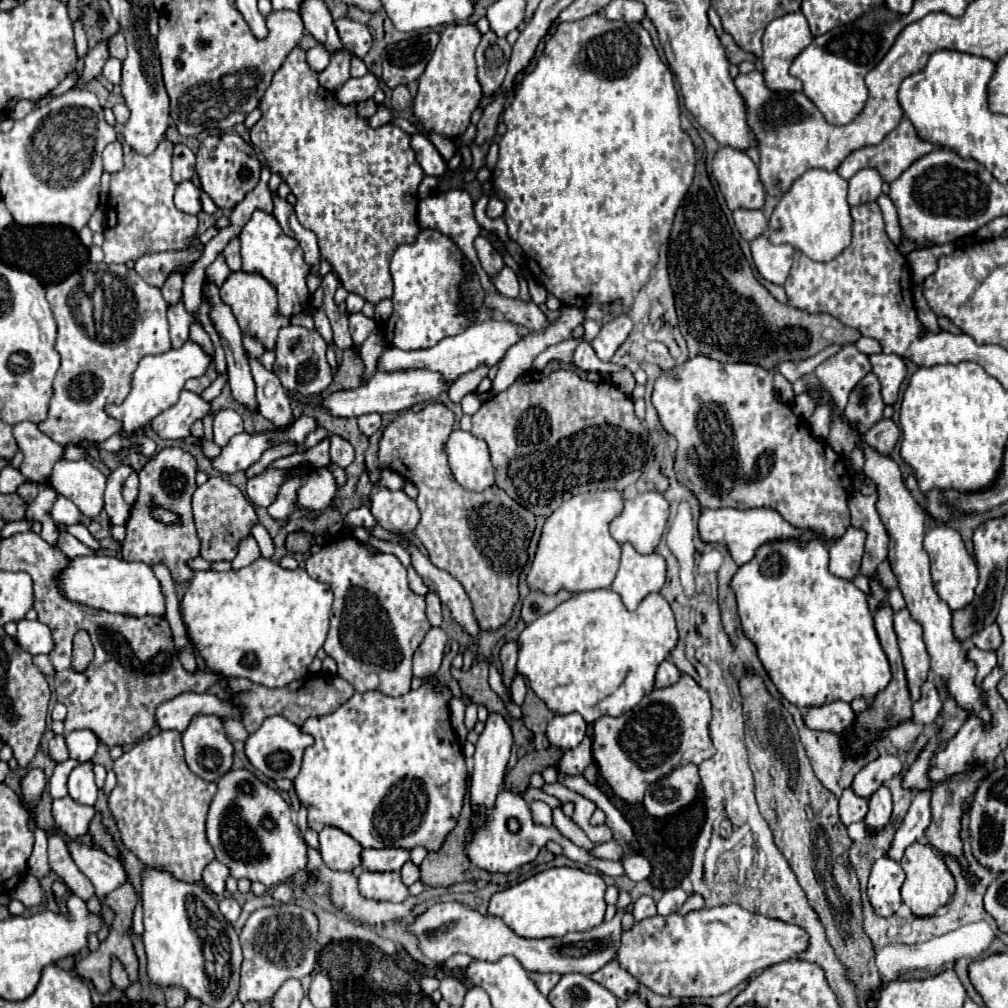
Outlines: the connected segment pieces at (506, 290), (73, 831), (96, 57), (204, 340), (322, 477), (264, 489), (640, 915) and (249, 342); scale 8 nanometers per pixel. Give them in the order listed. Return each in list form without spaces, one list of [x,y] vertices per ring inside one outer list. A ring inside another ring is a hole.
[[[503,267],[503,271],[493,279],[495,289],[505,297],[519,297],[519,283],[517,275],[511,267]]]
[[[69,797],[53,801],[53,819],[55,825],[67,837],[83,837],[89,831],[89,823],[95,815],[95,809],[89,805],[81,805]]]
[[[101,41],[95,49],[91,49],[91,51],[85,55],[85,67],[83,67],[83,73],[79,75],[79,81],[77,81],[75,89],[83,87],[83,85],[87,85],[91,79],[99,77],[103,65],[105,65],[105,61],[107,61],[107,57],[109,57],[109,53],[107,53],[107,43]]]
[[[193,323],[193,327],[191,327],[191,333],[189,333],[189,337],[195,341],[195,343],[199,343],[209,355],[213,355],[213,343],[211,343],[211,339],[209,339],[209,335],[205,333],[205,329],[199,325],[199,323]]]
[[[321,467],[319,473],[317,469],[311,469],[307,483],[297,493],[299,507],[311,509],[311,515],[315,515],[317,511],[323,511],[329,505],[329,501],[335,495],[335,489],[337,489],[335,475],[331,473],[329,467]]]
[[[267,469],[261,475],[251,477],[247,481],[247,497],[251,499],[253,505],[269,507],[285,477],[287,477],[287,471],[273,471],[273,469]]]
[[[643,895],[635,901],[635,907],[633,907],[633,917],[635,921],[643,921],[647,917],[653,917],[657,913],[657,903],[653,897],[649,895]]]
[[[245,335],[243,337],[243,347],[245,347],[245,353],[249,355],[249,357],[261,357],[263,355],[263,345],[261,345],[261,341],[257,339],[257,337],[251,337],[251,335]]]

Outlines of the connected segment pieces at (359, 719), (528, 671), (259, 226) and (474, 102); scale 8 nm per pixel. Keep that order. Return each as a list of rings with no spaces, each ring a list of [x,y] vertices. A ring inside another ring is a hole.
[[[423,683],[419,689],[409,691],[407,695],[401,697],[389,697],[389,695],[381,695],[381,691],[365,691],[365,693],[355,693],[349,701],[345,701],[335,713],[323,715],[323,717],[311,717],[301,725],[301,731],[309,733],[315,743],[311,747],[305,749],[303,755],[303,765],[299,775],[293,779],[293,789],[301,801],[303,807],[307,807],[309,811],[309,827],[313,831],[321,831],[323,827],[337,827],[341,831],[345,831],[347,835],[351,835],[355,841],[361,843],[361,847],[369,849],[369,847],[403,847],[403,849],[413,849],[417,845],[425,845],[429,851],[437,851],[443,843],[443,839],[447,837],[447,833],[455,827],[457,817],[461,813],[463,807],[463,795],[465,795],[465,779],[467,779],[467,767],[463,761],[463,753],[461,753],[461,743],[451,727],[451,719],[449,719],[449,699],[451,693],[443,691],[443,693],[435,693],[433,687],[429,683]]]
[[[595,589],[595,591],[585,591],[585,593],[579,593],[579,595],[573,595],[571,599],[563,601],[561,605],[557,605],[553,611],[541,615],[539,619],[535,619],[533,623],[529,623],[521,635],[519,635],[519,659],[517,659],[517,673],[523,675],[525,679],[529,679],[529,685],[531,689],[535,691],[535,695],[539,699],[545,701],[545,705],[553,711],[553,713],[559,713],[559,715],[565,715],[565,713],[581,713],[583,719],[587,723],[593,723],[595,719],[603,717],[603,715],[611,715],[611,717],[619,717],[627,711],[631,711],[645,695],[649,695],[653,691],[653,681],[655,681],[655,671],[657,667],[661,665],[661,661],[665,661],[669,657],[669,653],[673,651],[673,647],[677,645],[677,627],[675,627],[675,619],[673,619],[673,611],[669,607],[669,603],[665,601],[665,597],[661,593],[649,593],[641,605],[635,609],[635,611],[627,611],[621,597],[613,591],[613,589]]]
[[[255,211],[249,223],[241,231],[241,257],[243,271],[261,273],[279,293],[279,313],[285,317],[297,315],[309,307],[309,289],[305,285],[305,275],[311,271],[303,259],[303,249],[293,237],[287,237],[277,219],[265,211]]]
[[[455,23],[443,29],[441,41],[427,63],[425,73],[419,77],[419,91],[413,101],[413,113],[419,117],[425,131],[435,131],[449,139],[459,137],[477,109],[481,99],[481,85],[477,81],[475,49],[481,41],[481,33],[473,23]]]

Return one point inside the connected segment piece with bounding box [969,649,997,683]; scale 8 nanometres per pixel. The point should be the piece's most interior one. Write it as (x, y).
(985, 660)

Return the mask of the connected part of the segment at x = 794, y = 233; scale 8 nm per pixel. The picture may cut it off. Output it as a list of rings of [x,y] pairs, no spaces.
[[[809,169],[783,195],[769,219],[769,239],[773,243],[789,243],[813,261],[829,261],[837,257],[853,239],[853,217],[847,201],[849,183],[837,171]]]

